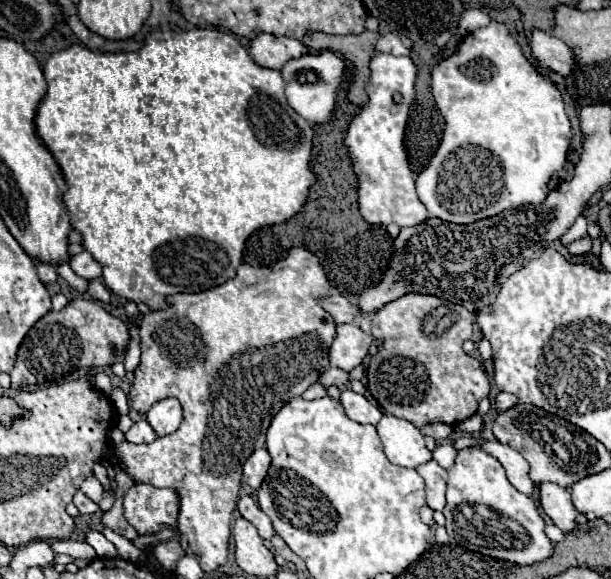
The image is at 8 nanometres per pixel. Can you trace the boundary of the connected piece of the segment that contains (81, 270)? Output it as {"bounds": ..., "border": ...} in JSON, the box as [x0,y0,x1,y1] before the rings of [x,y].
{"bounds":[70,250,102,280],"border":[[[86,250],[80,252],[80,254],[76,254],[76,256],[70,260],[70,266],[72,266],[72,270],[74,270],[78,276],[88,278],[88,280],[96,280],[96,278],[102,276],[102,266],[100,266],[100,262],[96,262],[94,256],[92,256],[90,252],[86,252]]]}

